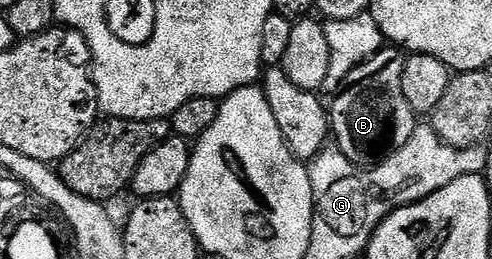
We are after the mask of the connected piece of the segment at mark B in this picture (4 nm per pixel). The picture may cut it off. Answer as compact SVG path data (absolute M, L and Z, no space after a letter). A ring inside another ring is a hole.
M382 47L374 57L352 70L337 89L335 97L339 97L330 101L334 143L356 169L376 168L397 154L397 150L409 142L417 126L415 112L409 102L405 102L405 90L401 90L401 74L406 61L407 56L398 47Z

